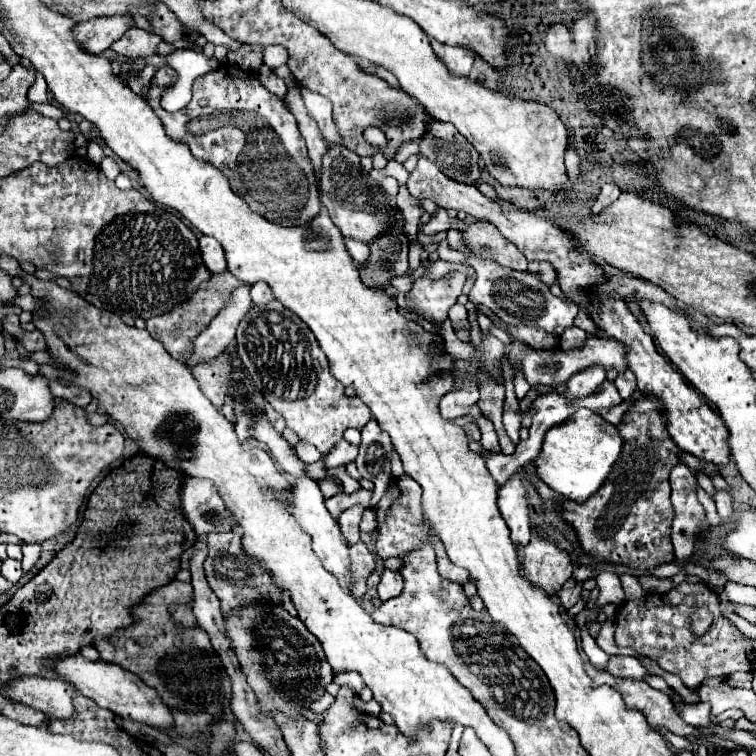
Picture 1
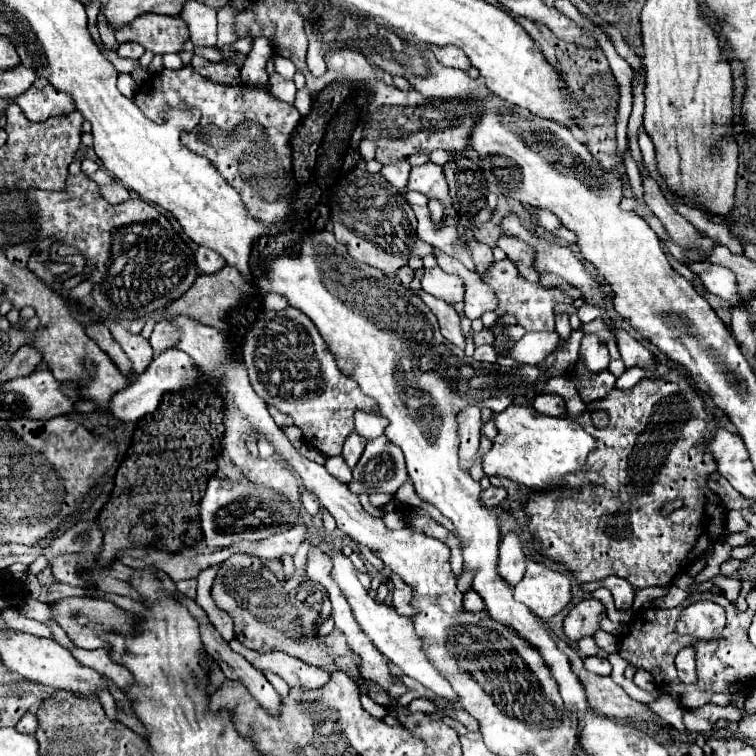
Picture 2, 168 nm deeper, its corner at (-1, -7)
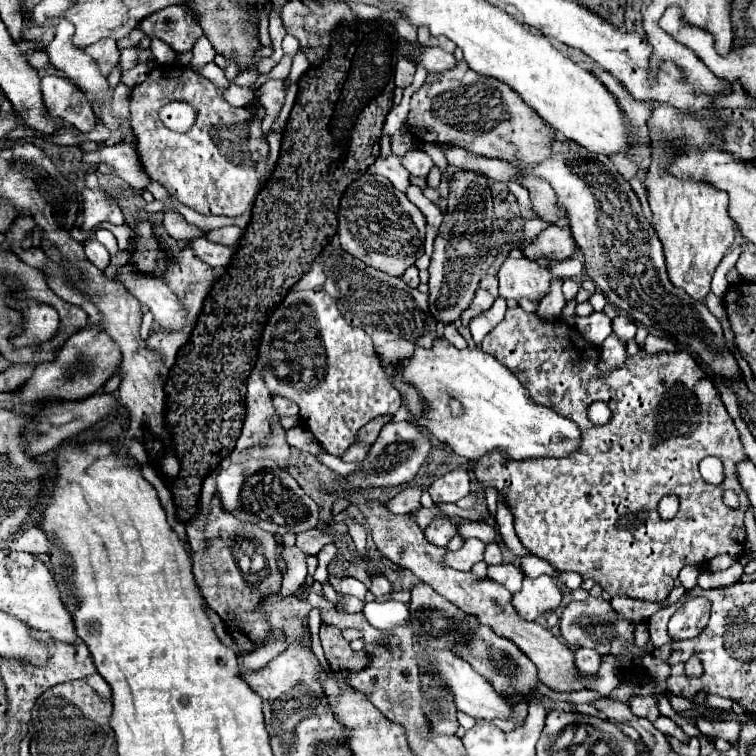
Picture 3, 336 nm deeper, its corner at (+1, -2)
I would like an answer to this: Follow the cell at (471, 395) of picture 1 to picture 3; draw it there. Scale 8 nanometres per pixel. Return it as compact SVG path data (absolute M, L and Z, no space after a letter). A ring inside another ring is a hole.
M466 466L456 468L448 474L444 474L440 480L434 480L428 488L434 504L440 502L458 502L460 498L468 496L470 492L470 472Z

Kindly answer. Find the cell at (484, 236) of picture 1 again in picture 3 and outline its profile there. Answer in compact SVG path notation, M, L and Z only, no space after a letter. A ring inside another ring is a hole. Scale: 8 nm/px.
M556 224L542 230L538 236L538 242L530 242L530 244L522 246L522 252L526 254L526 258L536 260L540 256L546 256L552 262L566 260L576 250L578 250L578 244L572 236L570 226L556 226Z

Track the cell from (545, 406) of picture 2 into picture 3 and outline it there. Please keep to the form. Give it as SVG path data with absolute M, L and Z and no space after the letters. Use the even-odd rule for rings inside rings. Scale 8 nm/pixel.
M520 306L506 310L504 320L482 340L482 350L508 366L538 404L554 408L560 416L570 418L582 434L582 446L564 458L510 460L508 456L502 456L502 452L490 452L472 462L472 472L480 486L494 488L504 496L504 502L514 516L516 536L530 552L548 560L556 570L578 572L582 578L592 578L608 596L628 594L646 602L666 600L684 566L704 568L720 554L730 554L732 558L744 554L744 514L750 508L750 502L738 482L736 466L748 456L714 380L688 352L648 354L638 350L634 356L626 356L622 368L600 374L596 368L600 360L598 346L582 340L578 330L562 318L540 320ZM592 402L608 404L612 416L604 426L588 422L588 406ZM704 456L722 458L726 468L722 486L706 484L700 478L698 464ZM724 490L734 490L738 494L738 510L724 506ZM668 494L678 498L680 510L674 518L662 520L658 502Z

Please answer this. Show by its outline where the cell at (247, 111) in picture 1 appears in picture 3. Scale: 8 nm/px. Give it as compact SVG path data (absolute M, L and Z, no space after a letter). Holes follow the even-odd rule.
M156 66L140 86L132 88L130 114L132 114L136 150L138 156L142 156L142 166L150 176L150 180L162 184L170 196L178 198L180 202L188 204L200 214L240 216L252 206L256 192L260 190L260 178L266 174L268 142L262 138L260 122L254 120L254 116L246 108L230 106L222 98L222 90L218 90L208 78L186 66ZM172 100L188 102L196 110L196 122L184 134L166 128L158 116L160 108Z

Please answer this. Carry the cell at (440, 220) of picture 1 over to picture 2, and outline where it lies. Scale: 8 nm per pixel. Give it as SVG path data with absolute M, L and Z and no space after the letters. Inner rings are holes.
M470 239L466 245L468 245L470 253L474 255L476 267L478 267L480 271L482 271L486 265L492 265L494 257L492 257L492 249L490 249L488 245L484 245L484 243L480 243L480 241L474 241L474 239Z

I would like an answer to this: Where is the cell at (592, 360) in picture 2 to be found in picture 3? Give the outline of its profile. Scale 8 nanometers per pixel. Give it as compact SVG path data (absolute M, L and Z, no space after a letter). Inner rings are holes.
M604 310L602 312L592 312L586 318L578 316L574 322L576 322L578 332L596 346L600 346L612 332L612 320L606 316Z

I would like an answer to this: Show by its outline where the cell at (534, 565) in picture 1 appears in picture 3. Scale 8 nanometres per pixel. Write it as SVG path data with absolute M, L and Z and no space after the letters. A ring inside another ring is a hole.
M542 574L538 578L524 578L522 590L512 598L512 606L524 620L536 620L544 612L558 608L560 600L562 592L556 586L556 580L552 576Z

